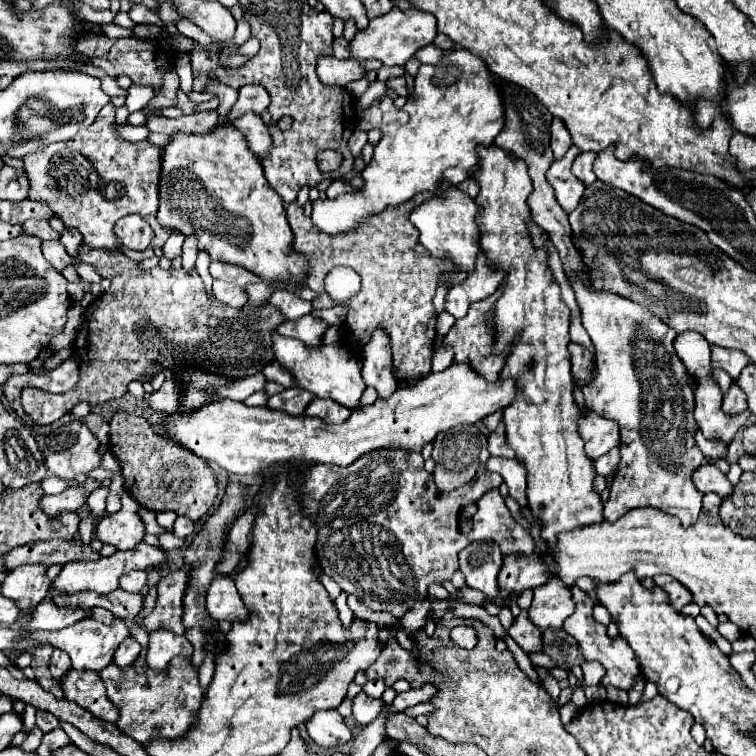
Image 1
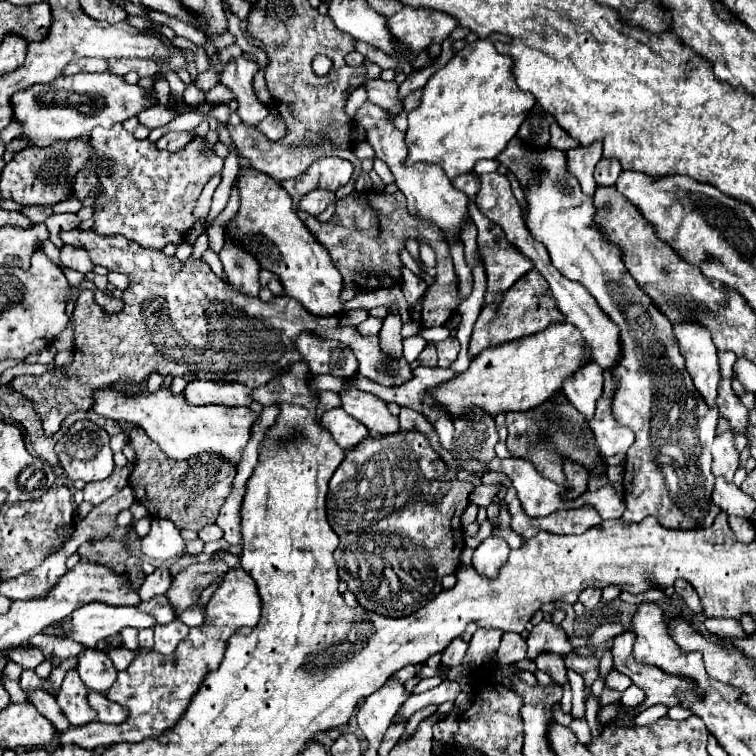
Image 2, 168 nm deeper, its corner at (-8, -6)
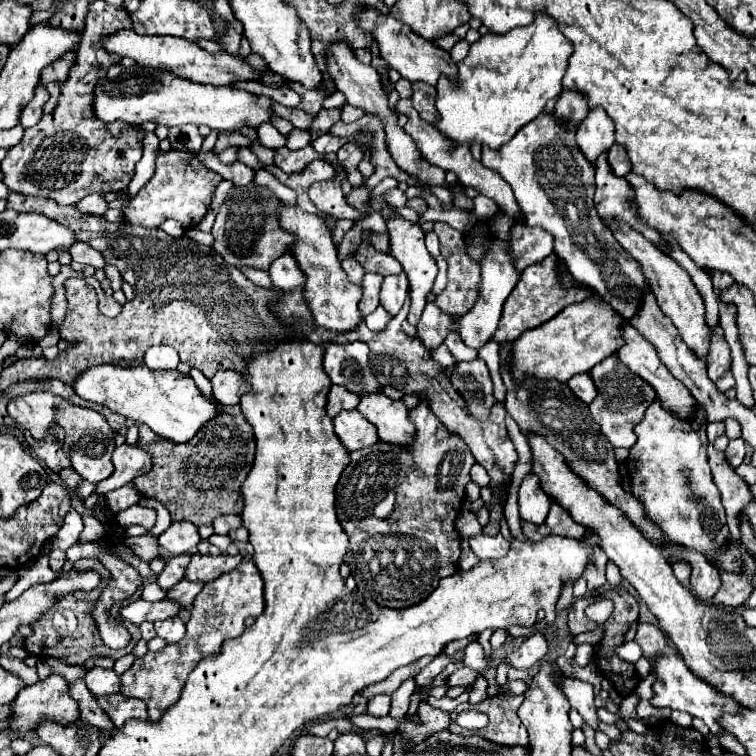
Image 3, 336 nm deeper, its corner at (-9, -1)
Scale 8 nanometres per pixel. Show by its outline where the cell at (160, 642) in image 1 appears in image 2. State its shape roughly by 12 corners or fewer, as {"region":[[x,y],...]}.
{"region":[[173,620],[155,626],[153,650],[171,654],[189,630],[183,622]]}

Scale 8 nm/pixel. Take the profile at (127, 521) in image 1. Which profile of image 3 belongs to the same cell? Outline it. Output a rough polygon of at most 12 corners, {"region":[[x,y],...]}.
{"region":[[172,521],[158,537],[170,555],[192,553],[200,543],[188,521]]}

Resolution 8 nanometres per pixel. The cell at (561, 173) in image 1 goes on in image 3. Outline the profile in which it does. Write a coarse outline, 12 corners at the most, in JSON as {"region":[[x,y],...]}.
{"region":[[594,107],[576,131],[584,157],[596,159],[614,145],[614,123]]}

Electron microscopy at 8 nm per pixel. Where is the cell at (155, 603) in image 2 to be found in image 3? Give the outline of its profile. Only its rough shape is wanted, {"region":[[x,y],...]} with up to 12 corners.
{"region":[[182,579],[164,599],[190,607],[202,583]]}

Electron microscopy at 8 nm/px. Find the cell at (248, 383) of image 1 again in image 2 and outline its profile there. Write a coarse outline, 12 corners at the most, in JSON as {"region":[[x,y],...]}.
{"region":[[193,380],[189,404],[249,406],[249,388],[237,382]]}

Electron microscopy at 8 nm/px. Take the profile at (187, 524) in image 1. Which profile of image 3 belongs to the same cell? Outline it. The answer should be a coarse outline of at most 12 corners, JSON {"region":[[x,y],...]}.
{"region":[[220,515],[214,533],[226,535],[242,525],[240,515]]}

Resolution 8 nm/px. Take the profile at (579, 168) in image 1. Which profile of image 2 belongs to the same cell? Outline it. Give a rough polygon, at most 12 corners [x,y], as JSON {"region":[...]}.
{"region":[[601,158],[595,180],[601,186],[615,184],[621,164],[615,158]]}

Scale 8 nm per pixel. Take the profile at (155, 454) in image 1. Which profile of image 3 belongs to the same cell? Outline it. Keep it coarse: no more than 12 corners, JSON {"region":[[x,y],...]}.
{"region":[[244,415],[184,445],[140,425],[152,469],[134,479],[174,521],[240,515],[254,461]]}

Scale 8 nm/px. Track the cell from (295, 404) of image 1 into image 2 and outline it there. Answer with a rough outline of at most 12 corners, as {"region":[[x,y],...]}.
{"region":[[323,390],[319,394],[317,416],[339,408],[341,398],[337,392]]}

